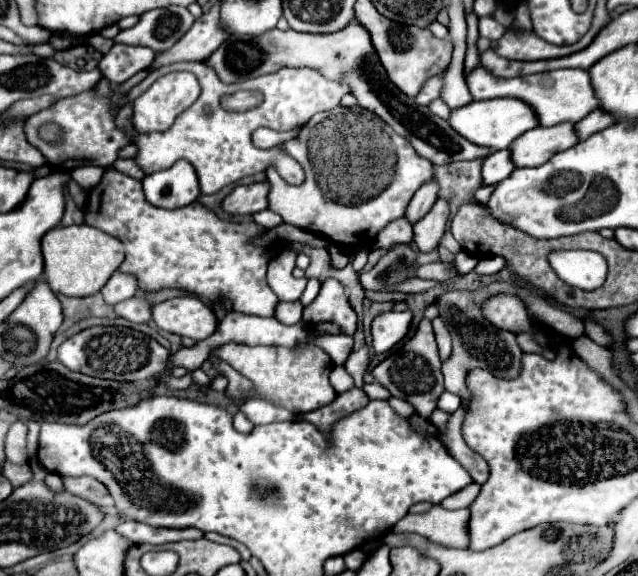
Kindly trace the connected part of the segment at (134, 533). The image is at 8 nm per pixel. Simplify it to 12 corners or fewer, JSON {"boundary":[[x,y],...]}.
{"boundary":[[125,520],[117,532],[135,544],[199,540],[197,528],[153,528]]}

